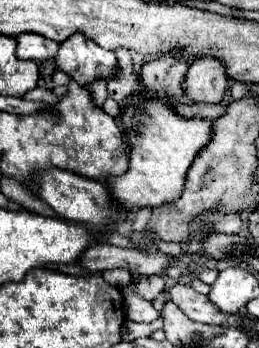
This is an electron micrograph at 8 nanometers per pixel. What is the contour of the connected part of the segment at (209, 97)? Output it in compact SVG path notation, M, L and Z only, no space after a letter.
M196 59L184 81L186 103L222 103L226 87L228 79L218 59Z

